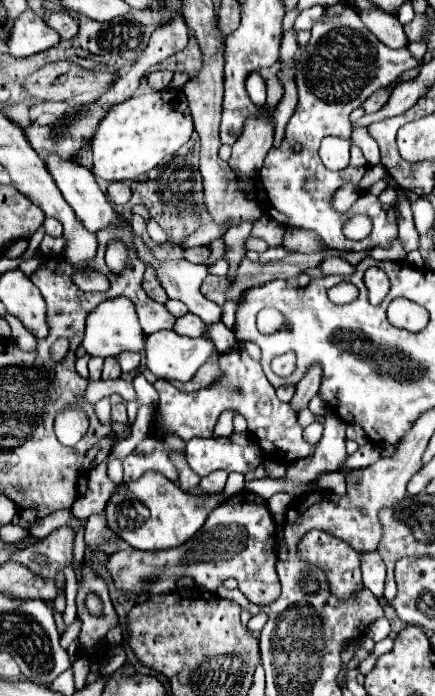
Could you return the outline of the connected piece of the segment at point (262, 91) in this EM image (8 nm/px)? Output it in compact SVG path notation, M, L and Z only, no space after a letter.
M253 71L246 78L246 92L248 92L250 100L256 106L264 106L264 102L266 102L266 88L264 88L264 80L262 80L262 76L258 72Z

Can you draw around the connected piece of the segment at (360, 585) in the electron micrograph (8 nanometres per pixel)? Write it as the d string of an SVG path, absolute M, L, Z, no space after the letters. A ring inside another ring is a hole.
M310 530L304 534L304 538L298 544L298 552L300 558L304 562L308 562L310 566L320 568L330 584L330 592L338 598L338 600L348 600L352 594L362 592L364 590L364 582L362 582L362 570L360 570L360 556L356 554L356 550L352 550L350 544L346 544L344 540L320 532L320 530Z

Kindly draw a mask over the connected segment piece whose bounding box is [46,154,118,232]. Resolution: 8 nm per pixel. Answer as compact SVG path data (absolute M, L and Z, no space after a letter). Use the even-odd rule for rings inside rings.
M48 154L46 158L46 164L48 164L48 170L52 174L52 178L56 180L56 186L60 188L64 200L72 206L72 210L76 212L76 216L80 218L80 222L90 230L90 232L96 232L100 228L106 228L110 224L118 224L116 220L116 210L112 208L112 204L106 200L104 192L100 190L94 174L80 166L76 160L64 160L60 158L58 154Z

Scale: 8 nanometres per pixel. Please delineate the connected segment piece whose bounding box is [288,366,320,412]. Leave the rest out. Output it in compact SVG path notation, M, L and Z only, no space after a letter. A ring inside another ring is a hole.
M314 366L312 370L306 372L306 376L298 382L296 392L292 396L292 400L288 402L292 406L294 412L302 410L302 406L308 406L308 402L318 394L318 386L320 386L320 368Z

